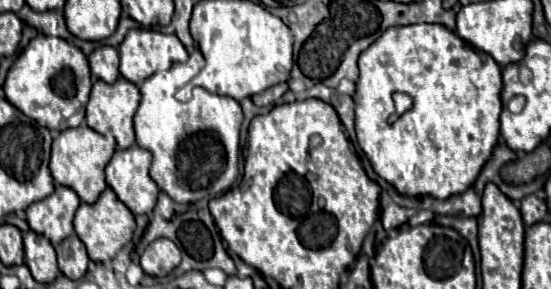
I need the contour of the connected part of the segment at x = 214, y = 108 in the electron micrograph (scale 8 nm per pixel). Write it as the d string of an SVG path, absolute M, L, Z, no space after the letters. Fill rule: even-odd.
M196 49L186 63L178 63L168 71L158 71L148 77L140 87L142 101L134 117L136 143L154 155L150 177L178 203L194 203L204 197L216 197L232 189L238 179L240 128L244 118L240 103L232 97L208 93L202 87L194 89L194 97L179 97L178 94L180 87L196 77L202 67L204 57ZM182 147L190 147L190 159L184 159Z

